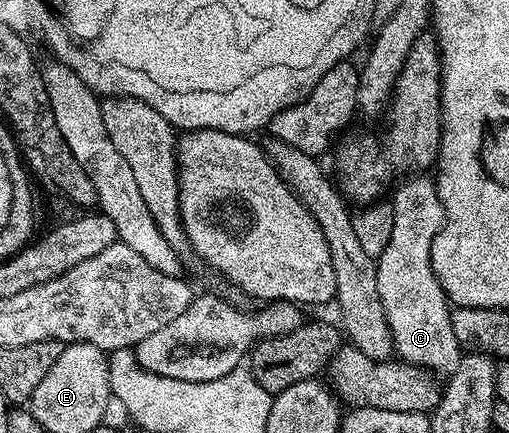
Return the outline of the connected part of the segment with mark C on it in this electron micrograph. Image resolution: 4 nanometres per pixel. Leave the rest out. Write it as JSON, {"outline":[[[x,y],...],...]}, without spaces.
{"outline":[[[412,174],[400,185],[395,185],[396,193],[390,197],[394,210],[394,230],[390,233],[390,246],[382,250],[376,260],[376,277],[378,278],[378,298],[382,302],[382,310],[386,314],[386,322],[390,326],[392,347],[395,355],[403,363],[414,364],[417,368],[426,368],[433,374],[450,374],[458,370],[458,362],[462,355],[461,346],[454,336],[450,301],[430,262],[430,250],[434,238],[440,233],[444,224],[444,207],[438,198],[436,181],[428,174]]]}

